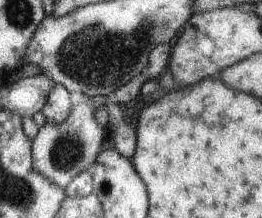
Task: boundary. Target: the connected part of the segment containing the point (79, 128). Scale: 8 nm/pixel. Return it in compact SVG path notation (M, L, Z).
M85 96L83 102L71 107L71 113L63 123L55 126L45 123L38 129L32 140L33 168L36 173L41 173L59 187L67 188L79 173L93 165L107 132L107 126L97 123L94 117L96 110L97 107Z

